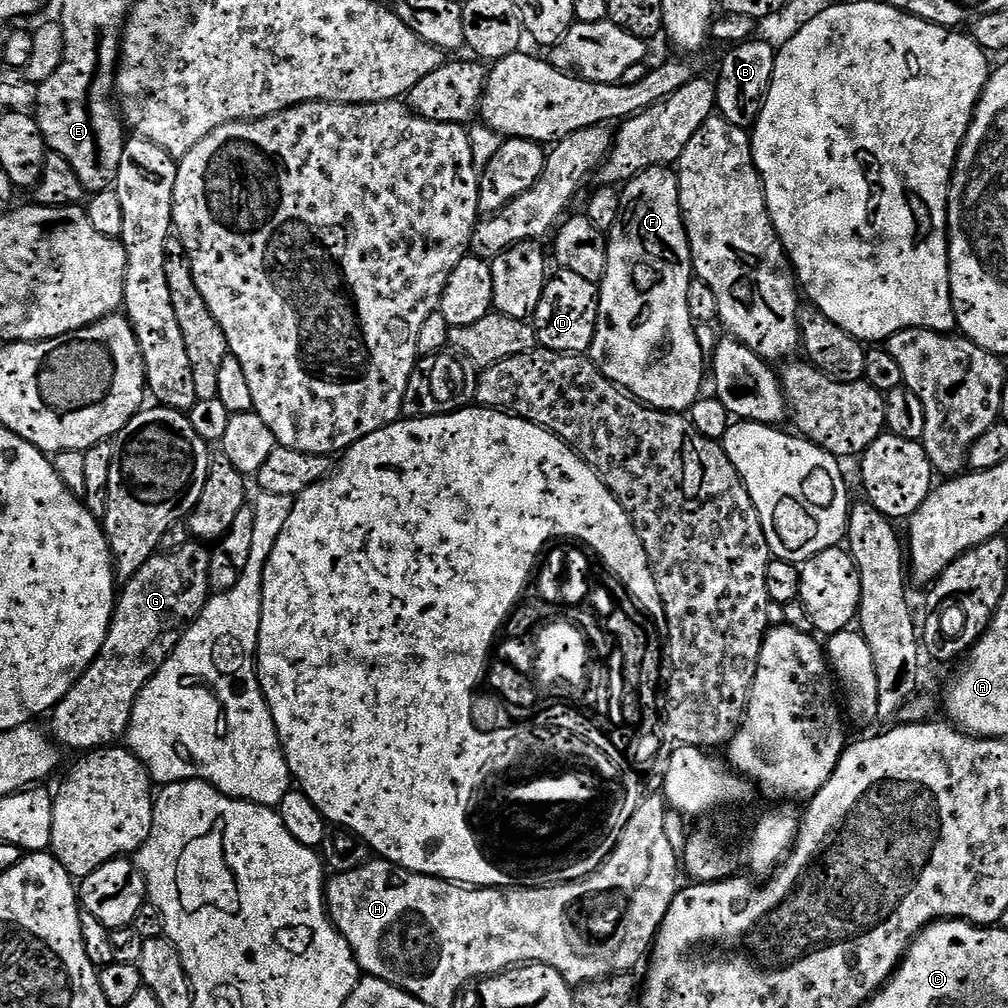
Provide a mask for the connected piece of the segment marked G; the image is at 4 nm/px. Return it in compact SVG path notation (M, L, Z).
M189 543L174 549L173 552L166 553L165 556L152 555L123 585L116 607L112 609L112 624L108 628L100 653L96 655L96 661L80 675L74 687L68 690L50 713L53 732L51 735L57 745L65 744L68 748L95 750L111 745L117 741L114 739L118 736L125 735L138 694L144 689L149 678L164 665L184 629L199 616L200 611L208 602L210 552L203 543Z

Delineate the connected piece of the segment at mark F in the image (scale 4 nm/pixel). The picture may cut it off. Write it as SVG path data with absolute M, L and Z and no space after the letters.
M667 167L649 168L639 179L633 178L623 185L619 202L619 216L606 232L608 257L604 279L598 285L600 305L590 359L607 380L641 404L659 412L684 414L702 395L700 387L706 384L706 357L699 349L686 304L687 287L694 279L694 269L684 218L680 215L680 187Z

